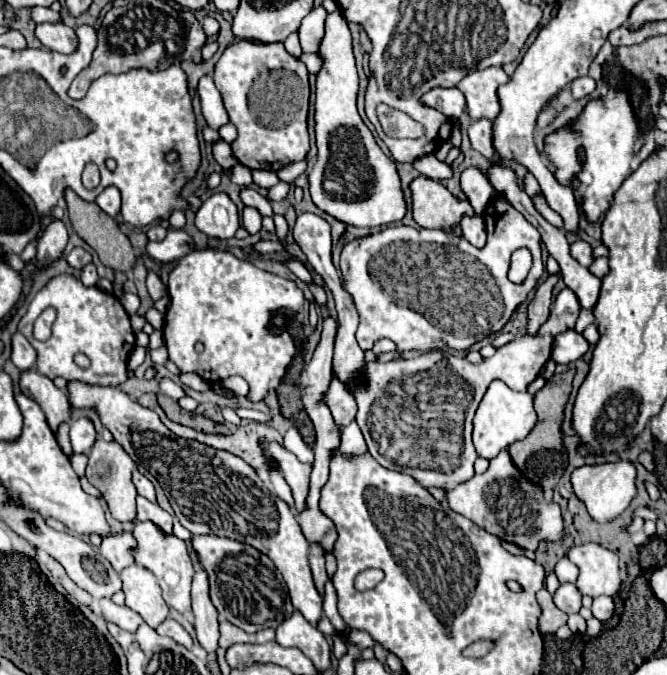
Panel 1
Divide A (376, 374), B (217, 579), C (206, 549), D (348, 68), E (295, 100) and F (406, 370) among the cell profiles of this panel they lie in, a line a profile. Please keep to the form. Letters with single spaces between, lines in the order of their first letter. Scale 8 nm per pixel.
A F
B C
D
E

